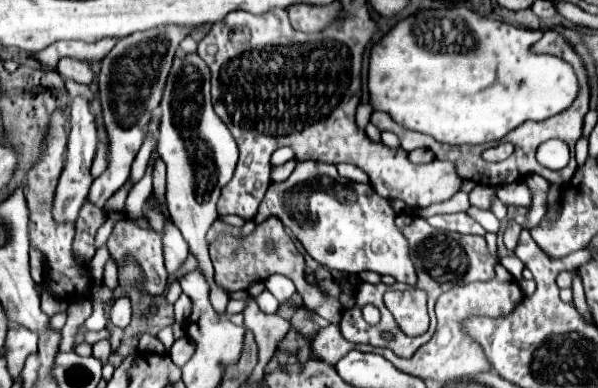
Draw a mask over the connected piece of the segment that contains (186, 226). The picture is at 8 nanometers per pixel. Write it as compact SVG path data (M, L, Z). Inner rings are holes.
M197 53L173 61L161 109L163 115L161 115L157 151L161 153L161 159L167 165L165 197L167 197L169 215L183 233L185 241L189 243L191 253L197 257L199 269L207 275L211 283L211 295L209 295L211 305L215 307L215 311L225 311L229 297L213 281L213 265L209 259L205 235L207 229L217 219L215 203L219 199L219 191L233 177L239 149L227 125L213 111L211 93L209 93L209 67Z

